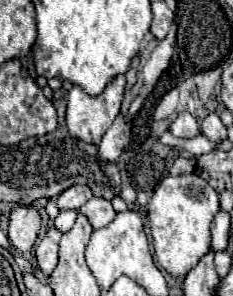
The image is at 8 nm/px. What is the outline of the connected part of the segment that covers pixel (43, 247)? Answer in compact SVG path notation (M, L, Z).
M50 228L38 242L36 246L36 258L38 258L38 268L50 276L52 270L58 264L58 242L60 242L62 232L56 228Z

